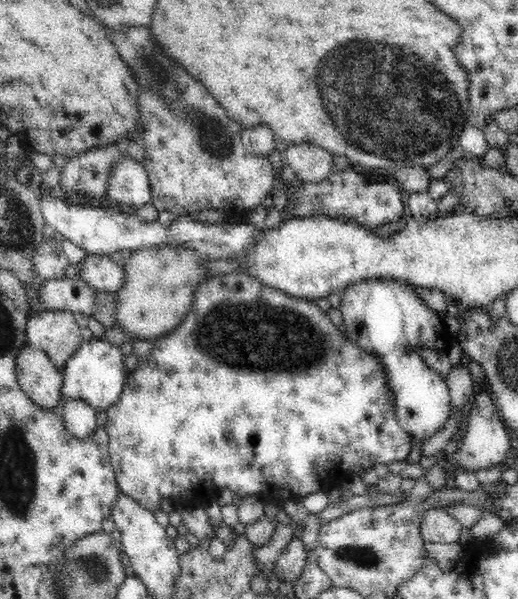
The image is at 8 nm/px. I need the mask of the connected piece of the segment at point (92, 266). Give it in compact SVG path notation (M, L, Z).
M89 254L78 263L78 277L97 292L115 293L125 282L123 266L122 262L113 262L108 255Z

